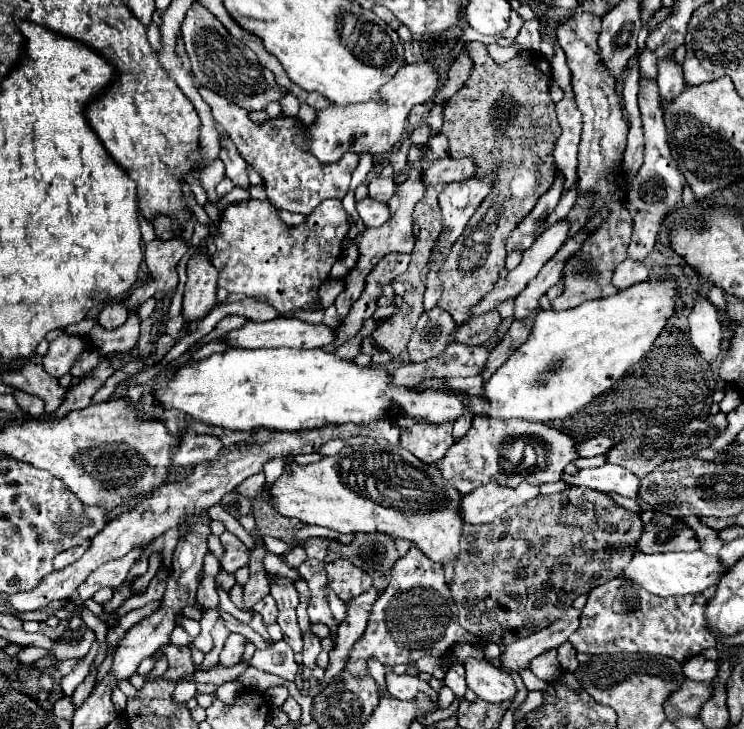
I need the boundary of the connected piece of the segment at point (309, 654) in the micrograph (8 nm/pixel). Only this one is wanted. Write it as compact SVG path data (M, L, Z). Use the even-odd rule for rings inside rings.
M309 629L303 631L303 651L301 651L301 657L303 657L303 665L305 667L315 667L315 657L321 653L321 643L319 643L319 637Z

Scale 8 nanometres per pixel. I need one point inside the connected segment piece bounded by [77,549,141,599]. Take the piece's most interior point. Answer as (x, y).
(113, 573)

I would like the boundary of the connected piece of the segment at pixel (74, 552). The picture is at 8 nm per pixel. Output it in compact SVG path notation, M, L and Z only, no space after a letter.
M75 547L75 549L67 549L67 551L59 553L59 555L55 557L55 569L57 569L57 571L59 571L59 569L65 569L67 565L75 563L83 553L85 553L83 547Z

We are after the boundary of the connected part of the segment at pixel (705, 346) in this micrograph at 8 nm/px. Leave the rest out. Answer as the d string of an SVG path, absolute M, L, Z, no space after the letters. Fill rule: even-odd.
M693 293L695 305L689 313L689 329L691 329L691 343L701 351L705 361L715 361L721 353L721 323L717 321L715 307L703 299L699 293Z

